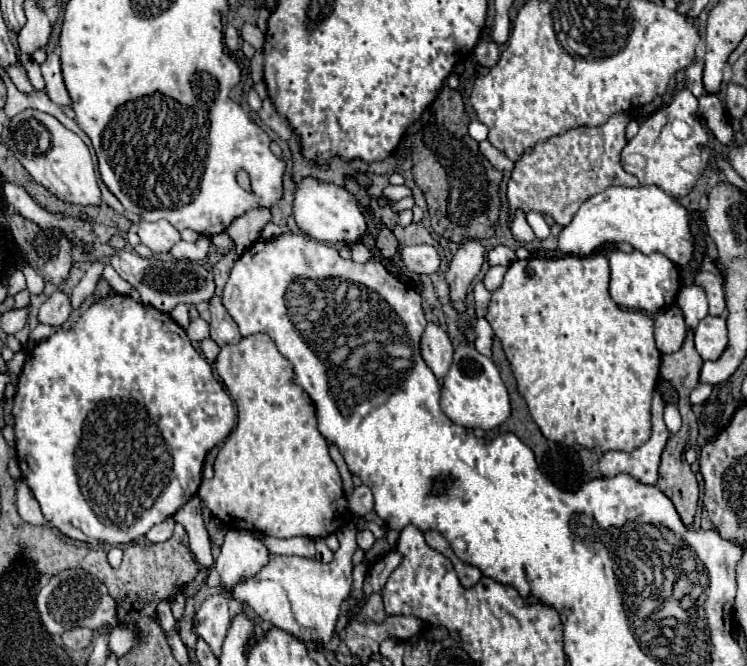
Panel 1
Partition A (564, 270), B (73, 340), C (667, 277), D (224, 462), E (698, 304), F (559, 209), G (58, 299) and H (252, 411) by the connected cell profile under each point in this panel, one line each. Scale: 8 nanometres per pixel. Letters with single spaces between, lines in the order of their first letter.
A
B
C
D H
E
F
G

